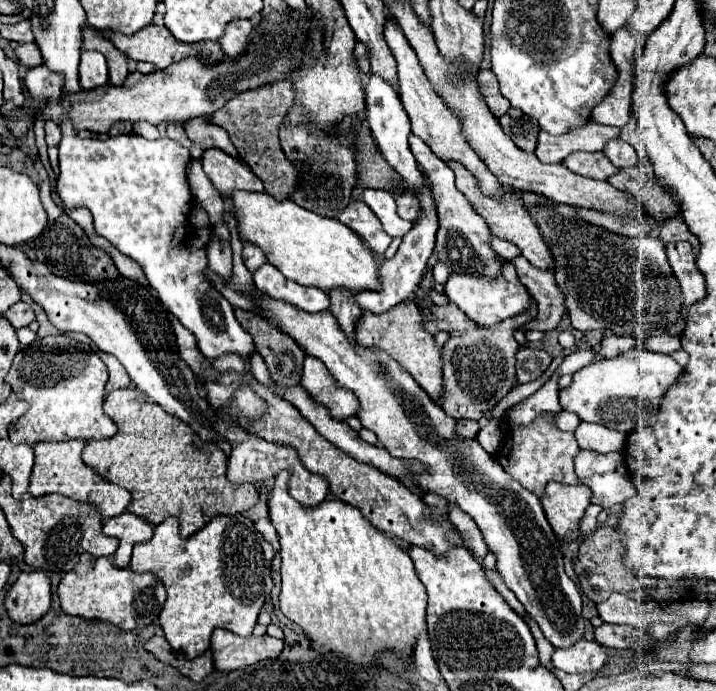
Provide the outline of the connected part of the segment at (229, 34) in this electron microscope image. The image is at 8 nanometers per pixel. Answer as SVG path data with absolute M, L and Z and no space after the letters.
M233 20L227 26L225 36L219 40L219 44L227 56L237 58L237 56L241 56L241 52L245 52L247 44L251 40L251 34L253 34L253 24L249 20Z

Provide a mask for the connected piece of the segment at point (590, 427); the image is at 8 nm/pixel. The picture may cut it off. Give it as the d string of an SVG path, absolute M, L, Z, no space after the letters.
M581 422L575 430L575 438L579 442L579 448L597 450L597 452L619 452L619 450L623 450L627 434L613 432L599 424Z

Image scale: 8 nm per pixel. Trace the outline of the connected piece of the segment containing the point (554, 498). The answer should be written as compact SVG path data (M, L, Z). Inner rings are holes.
M549 482L541 504L553 532L563 540L577 540L579 528L577 522L583 518L583 512L591 504L591 490L585 484L559 484Z

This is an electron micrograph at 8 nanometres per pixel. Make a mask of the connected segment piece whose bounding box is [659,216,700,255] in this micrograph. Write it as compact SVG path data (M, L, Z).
M673 216L673 218L667 218L663 222L663 226L659 228L659 238L663 240L663 244L669 244L669 242L681 242L681 240L687 240L692 245L692 249L695 255L699 254L700 244L696 236L693 236L689 232L689 228L685 228L683 224L683 218L681 216Z

